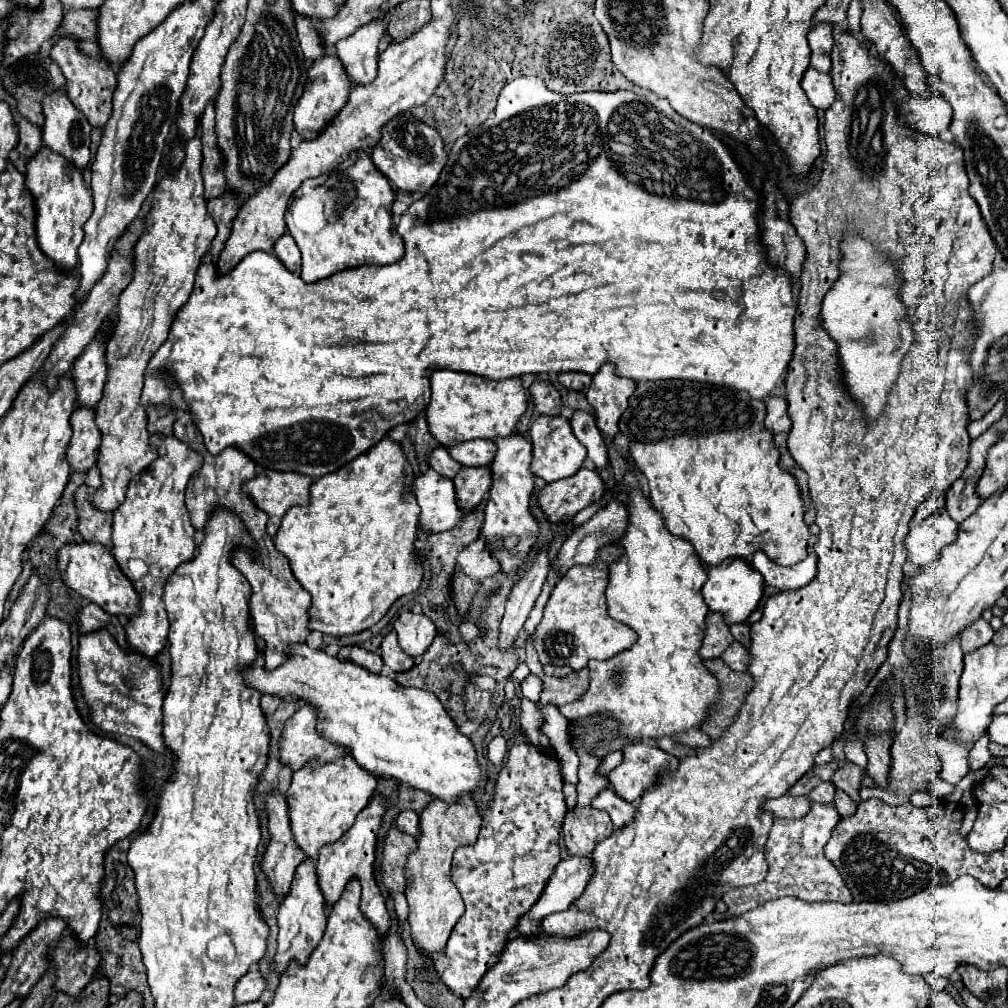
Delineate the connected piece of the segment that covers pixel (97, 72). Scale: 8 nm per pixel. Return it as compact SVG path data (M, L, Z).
M63 36L57 40L49 52L49 56L61 66L65 78L67 78L67 96L71 102L87 116L91 126L105 126L105 122L111 116L111 98L117 86L117 74L105 58L91 58L83 56L75 44L75 36Z

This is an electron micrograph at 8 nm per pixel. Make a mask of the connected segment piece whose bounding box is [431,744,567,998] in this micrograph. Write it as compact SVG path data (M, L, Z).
M533 744L513 746L507 754L505 766L495 780L495 798L489 802L489 808L483 814L483 824L479 832L479 840L473 846L463 846L453 856L451 878L461 890L465 902L465 914L455 924L447 948L443 954L433 954L431 960L435 964L441 980L461 998L469 996L473 988L479 984L481 976L499 960L501 950L507 944L509 930L515 928L517 918L525 914L531 904L543 892L549 876L555 866L561 862L559 856L559 830L563 824L563 816L567 812L565 794L563 794L563 778L559 772L559 760L549 758L545 752L537 750Z

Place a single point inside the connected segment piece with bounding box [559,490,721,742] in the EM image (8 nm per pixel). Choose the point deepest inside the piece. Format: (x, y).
(655, 588)

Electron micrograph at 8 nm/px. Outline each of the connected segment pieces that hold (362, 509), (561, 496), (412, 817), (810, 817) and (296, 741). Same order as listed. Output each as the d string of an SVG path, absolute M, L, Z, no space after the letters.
M389 436L363 452L351 464L331 472L311 484L309 506L294 506L283 516L275 536L275 548L289 558L293 576L311 594L311 630L331 636L359 634L375 626L391 604L415 592L423 580L423 562L413 544L419 534L419 504L411 492L413 468L403 452L403 446Z
M581 468L577 474L547 484L537 500L551 522L571 520L579 510L603 498L605 484L597 470Z
M405 810L397 816L397 828L407 834L419 834L419 816L413 810Z
M813 804L813 810L809 810L799 820L779 820L775 818L773 828L769 832L769 840L765 844L765 858L769 864L769 872L763 882L753 886L741 886L731 888L723 902L727 904L727 910L733 916L745 914L753 908L763 906L767 900L775 900L781 896L795 896L809 902L853 902L853 896L849 888L845 886L843 878L839 876L837 868L825 858L823 846L831 838L833 826L839 822L839 812L831 804Z
M303 704L291 720L287 720L281 740L281 762L293 770L303 768L311 758L321 758L319 762L329 762L343 756L339 744L327 744L323 736L315 736L315 712Z

